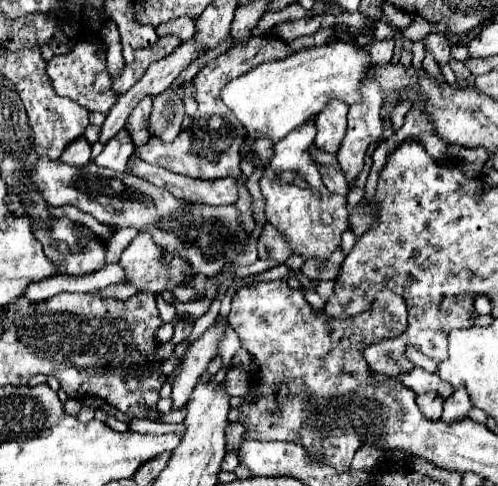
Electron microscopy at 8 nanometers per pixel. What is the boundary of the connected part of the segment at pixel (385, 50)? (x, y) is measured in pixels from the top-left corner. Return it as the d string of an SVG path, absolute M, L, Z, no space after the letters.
M376 39L370 47L372 63L388 63L394 53L394 39Z

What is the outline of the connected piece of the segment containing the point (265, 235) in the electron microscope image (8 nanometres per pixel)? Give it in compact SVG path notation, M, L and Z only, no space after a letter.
M266 223L258 239L258 253L262 259L272 259L276 263L284 263L292 255L286 239L270 223Z

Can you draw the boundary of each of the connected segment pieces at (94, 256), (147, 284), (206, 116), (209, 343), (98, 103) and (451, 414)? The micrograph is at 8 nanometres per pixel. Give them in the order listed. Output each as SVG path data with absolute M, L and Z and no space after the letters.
M36 229L36 235L44 243L46 255L56 263L62 263L62 267L66 267L66 275L86 275L104 267L106 247L92 235L90 229L82 229L82 237L86 239L86 249L78 255L70 253L66 245L60 245L60 251L50 247L50 233L46 229Z
M138 235L136 239L132 239L132 243L124 249L118 265L124 269L126 277L124 277L124 285L134 287L138 293L164 293L164 291L172 291L174 287L178 287L180 283L184 283L190 277L190 267L188 263L184 263L178 255L172 255L172 263L166 265L162 263L162 255L166 255L166 251L162 251L150 235Z
M250 37L250 39L246 39L246 43L236 45L234 49L222 53L218 59L208 61L200 69L200 73L194 77L198 111L192 117L190 125L186 129L182 129L178 133L178 139L174 139L172 143L164 143L158 137L150 137L150 141L146 145L136 147L136 155L146 163L156 163L174 173L198 177L198 179L220 179L220 177L242 175L240 147L246 139L246 131L238 123L234 113L222 103L220 91L224 85L228 85L238 75L244 75L246 71L252 71L254 67L262 65L266 61L284 59L288 55L292 55L292 49L288 47L288 43L284 43L278 37Z
M216 323L198 341L194 341L188 347L186 357L182 361L182 367L180 367L180 373L172 383L174 407L182 407L188 401L194 385L198 383L198 377L204 373L210 359L218 353L218 343L220 343L222 335L224 335L222 327Z
M76 41L72 51L62 57L52 57L48 61L48 77L52 79L52 87L56 89L58 95L70 97L72 101L80 103L88 111L98 111L98 113L108 113L118 95L112 91L112 81L108 79L108 69L106 69L106 57L104 53L98 53L98 45L94 41Z
M458 387L446 401L444 401L444 413L442 413L442 419L446 423L452 423L452 421L458 421L462 417L468 415L472 407L472 401L466 393L466 387Z

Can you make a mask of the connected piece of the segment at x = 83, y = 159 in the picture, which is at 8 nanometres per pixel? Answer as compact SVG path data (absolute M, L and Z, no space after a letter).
M78 137L64 149L60 159L70 165L86 165L90 161L90 151L92 151L92 145L86 141L86 137Z

